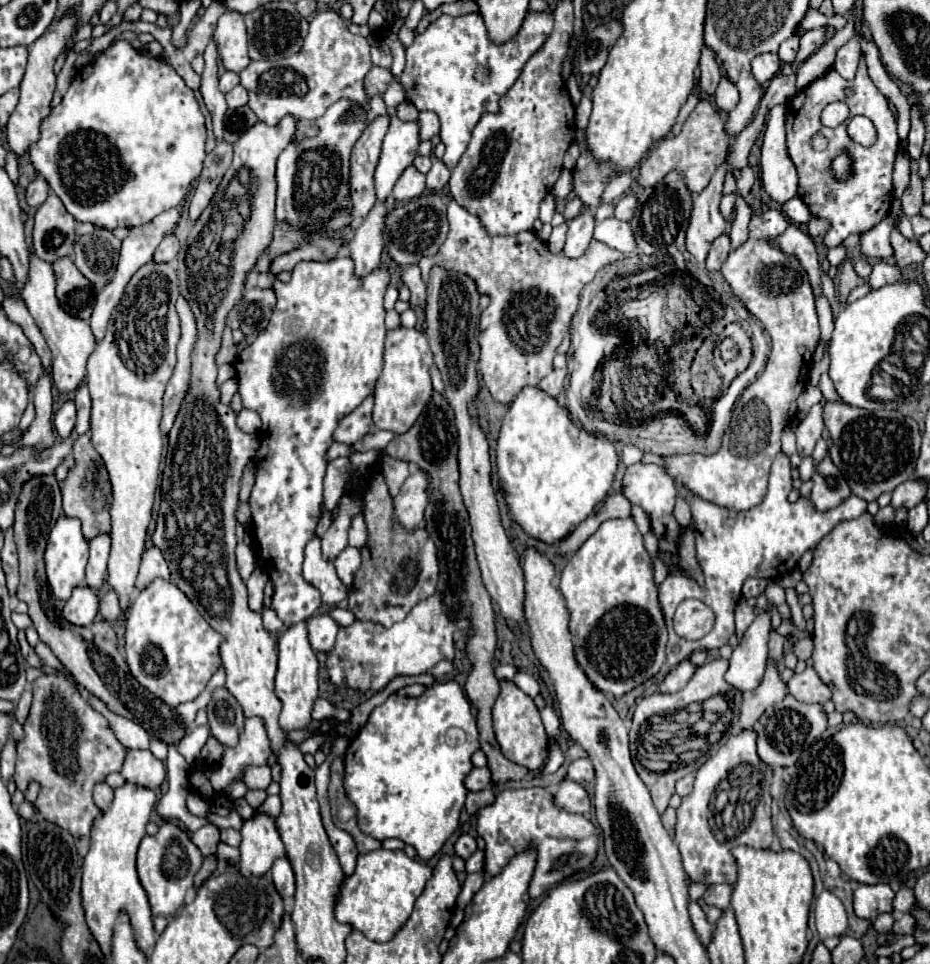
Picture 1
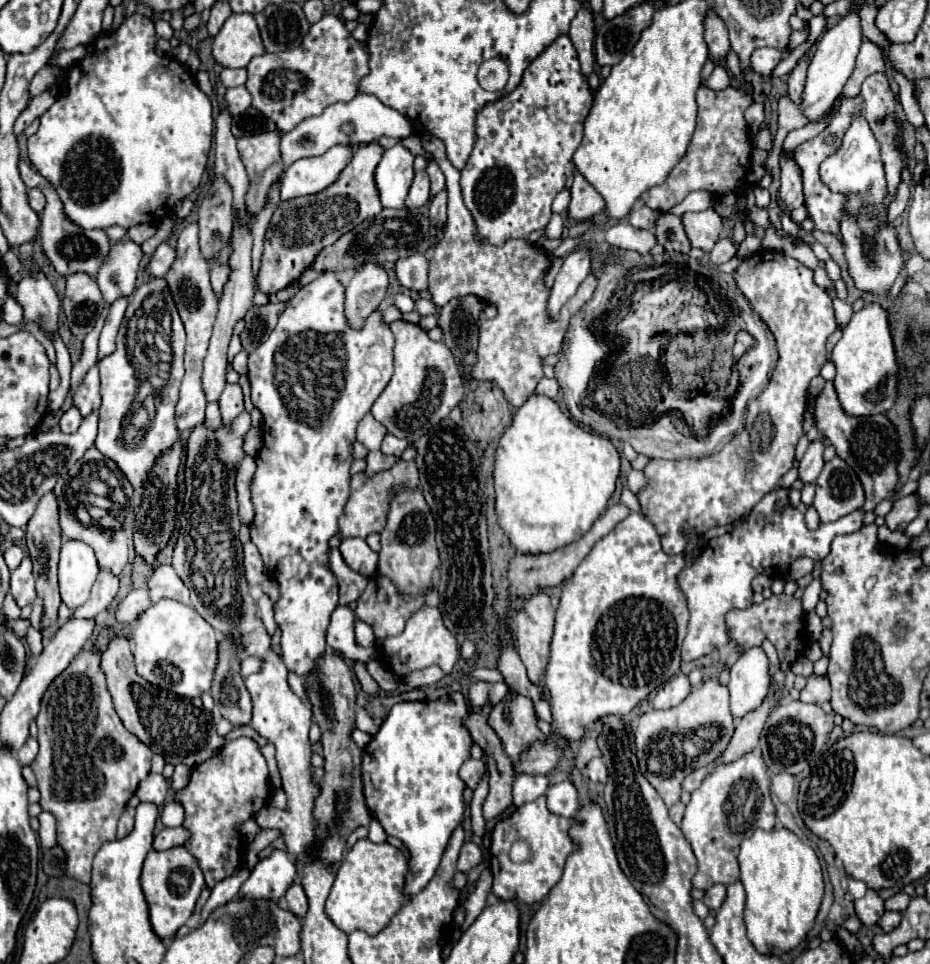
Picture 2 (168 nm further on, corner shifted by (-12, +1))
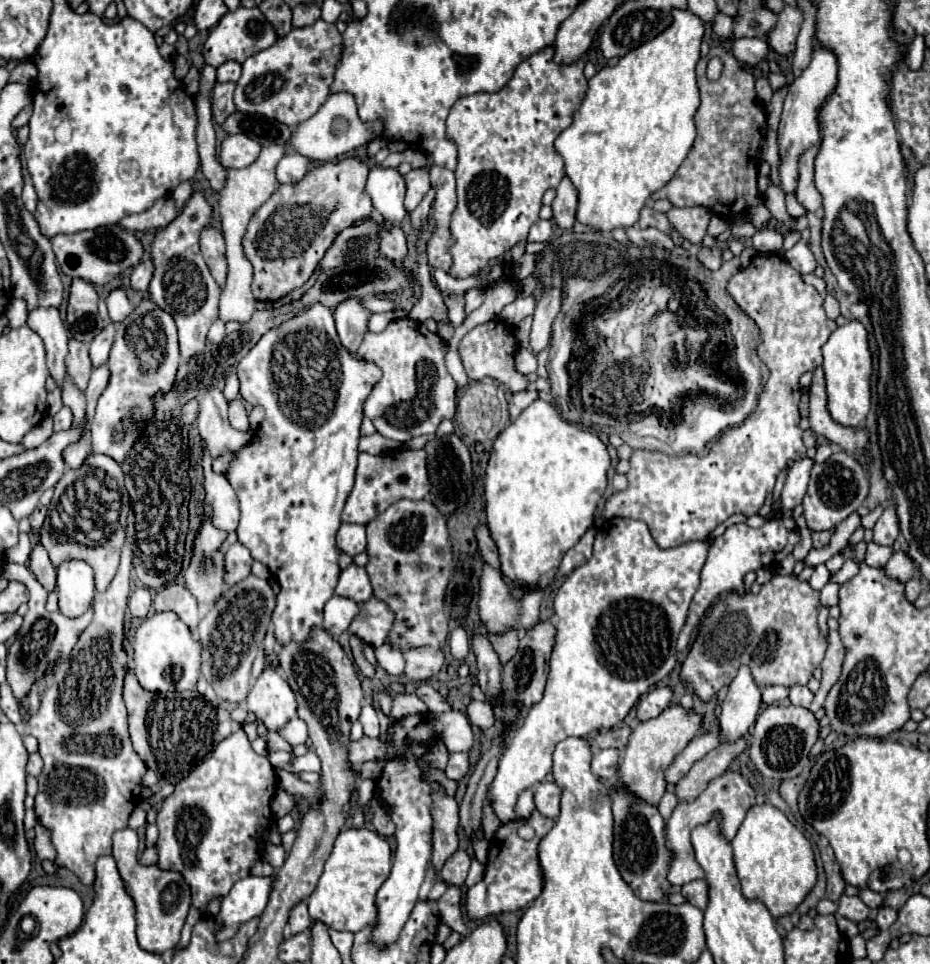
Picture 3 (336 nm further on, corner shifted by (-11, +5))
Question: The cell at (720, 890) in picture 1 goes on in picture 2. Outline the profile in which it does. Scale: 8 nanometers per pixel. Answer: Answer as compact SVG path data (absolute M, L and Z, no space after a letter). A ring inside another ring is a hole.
M716 884L712 888L706 890L706 896L704 896L704 904L712 910L718 910L722 906L722 902L726 900L726 886L724 884Z

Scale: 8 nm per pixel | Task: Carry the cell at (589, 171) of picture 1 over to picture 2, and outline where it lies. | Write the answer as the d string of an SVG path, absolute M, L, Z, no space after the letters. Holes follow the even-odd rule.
M580 172L574 174L570 192L572 192L572 200L568 206L568 214L574 220L588 220L606 208L604 198L596 192L596 188Z

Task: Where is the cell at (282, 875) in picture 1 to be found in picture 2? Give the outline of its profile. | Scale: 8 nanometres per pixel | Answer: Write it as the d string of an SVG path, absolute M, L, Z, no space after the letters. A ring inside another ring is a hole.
M292 882L292 886L286 892L286 900L288 900L288 908L290 912L294 912L298 918L302 918L308 910L308 900L304 894L304 888L300 886L300 882Z

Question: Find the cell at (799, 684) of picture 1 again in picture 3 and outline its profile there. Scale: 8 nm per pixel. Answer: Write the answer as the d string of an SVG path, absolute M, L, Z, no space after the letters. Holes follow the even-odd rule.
M793 686L789 690L789 700L795 706L805 706L807 708L811 704L811 700L813 700L813 692L807 686Z

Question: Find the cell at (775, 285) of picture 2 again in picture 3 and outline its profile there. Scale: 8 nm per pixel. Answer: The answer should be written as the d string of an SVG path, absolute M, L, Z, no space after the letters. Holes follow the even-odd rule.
M757 254L751 264L729 278L727 294L737 302L737 306L759 326L761 340L757 346L757 356L769 368L769 378L763 386L759 396L759 404L753 414L745 418L741 426L733 426L721 434L721 438L711 444L705 456L685 454L685 456L667 456L663 452L649 452L649 450L633 450L629 458L629 472L627 472L627 490L613 492L613 496L605 502L603 518L633 518L643 520L655 542L661 548L675 548L693 540L707 540L709 534L725 522L733 514L753 516L765 504L767 496L773 492L777 474L787 468L791 462L805 458L807 448L803 446L799 428L799 378L801 374L813 370L815 366L823 364L821 348L837 328L833 320L827 318L823 310L823 298L819 292L801 280L801 274L793 270L785 258L779 254Z

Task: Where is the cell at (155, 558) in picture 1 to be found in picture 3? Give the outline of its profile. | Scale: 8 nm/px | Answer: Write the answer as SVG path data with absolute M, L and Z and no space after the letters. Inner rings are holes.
M183 584L165 586L163 590L159 590L155 594L153 608L157 612L175 612L187 624L187 628L191 632L197 630L197 624L201 620L197 600L195 600L195 596Z

